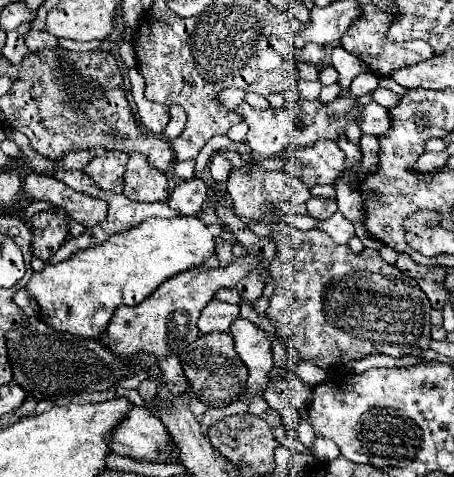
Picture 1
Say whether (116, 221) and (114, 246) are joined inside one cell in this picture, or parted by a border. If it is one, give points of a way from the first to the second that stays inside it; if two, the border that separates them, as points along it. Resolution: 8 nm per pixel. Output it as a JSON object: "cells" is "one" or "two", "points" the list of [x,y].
{"cells":"two","points":[[76,253],[77,251],[102,245],[109,237],[114,237],[119,233],[134,229],[142,225],[143,221],[147,219],[156,218]]}

